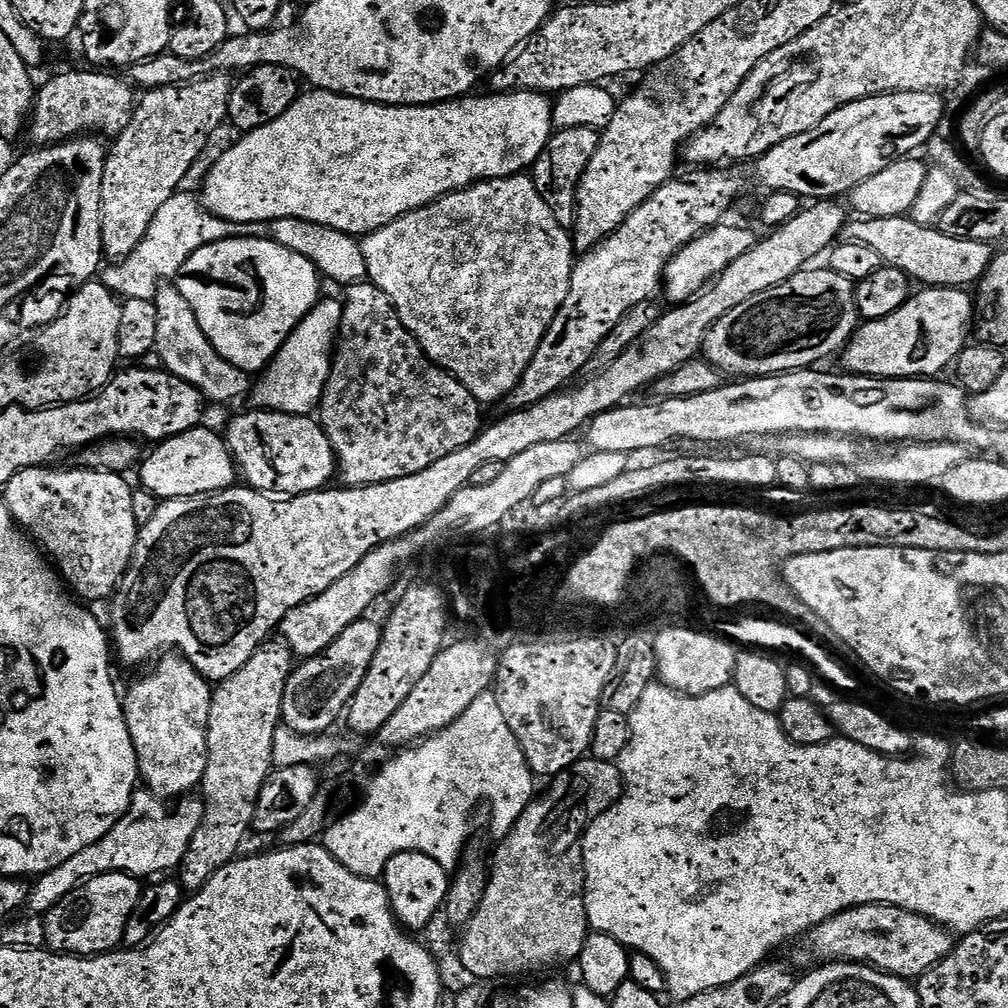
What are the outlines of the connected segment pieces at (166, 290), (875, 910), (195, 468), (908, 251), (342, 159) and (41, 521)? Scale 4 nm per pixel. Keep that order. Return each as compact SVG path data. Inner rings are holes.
M161 283L155 298L158 310L158 342L156 343L155 355L165 369L173 376L190 382L199 392L204 393L205 401L216 404L228 404L231 400L240 400L250 392L249 373L239 369L238 366L220 356L218 350L207 340L202 327L199 326L198 318L190 303L179 293L175 283Z
M858 904L824 920L807 933L808 948L816 962L869 964L891 976L909 982L930 971L952 953L953 933L942 924L919 916L917 912L895 908L889 904Z
M207 426L191 428L168 440L159 441L152 453L143 457L139 465L139 482L142 488L152 492L160 502L177 500L187 496L207 496L233 487L238 480L236 461L228 448L225 437L211 432Z
M911 215L895 216L894 218L852 218L845 223L839 239L843 243L862 242L862 246L870 246L884 259L889 268L897 268L908 275L908 279L920 286L934 288L962 288L968 284L979 285L980 280L992 265L994 255L993 245L986 242L974 242L970 238L954 238L950 234L940 231L939 227L914 222Z
M308 90L295 100L282 114L282 118L274 118L266 126L253 132L245 132L233 148L228 148L216 160L216 165L208 172L204 180L204 196L202 203L208 211L218 218L228 220L232 224L246 224L249 226L267 226L271 220L282 218L298 218L306 222L314 222L322 226L330 226L334 230L342 230L346 234L360 238L369 232L386 227L390 222L402 218L411 212L417 212L451 192L461 192L471 184L479 184L482 180L497 180L503 176L515 176L531 169L536 159L544 153L548 142L552 138L554 125L552 111L554 104L543 92L498 92L488 96L469 94L459 100L446 100L443 104L371 104L368 100L359 100L353 96L341 96L338 92L323 90Z
M56 466L27 468L14 474L14 478L3 485L3 503L7 504L21 529L47 553L65 585L81 601L107 601L128 572L136 540L140 537L141 525L136 524L134 518L133 485L128 485L124 481L127 479L119 472L73 466L64 476L62 469L52 467Z

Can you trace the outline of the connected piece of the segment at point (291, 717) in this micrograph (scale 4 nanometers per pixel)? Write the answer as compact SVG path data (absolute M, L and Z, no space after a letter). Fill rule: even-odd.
M371 618L355 620L319 656L309 656L297 663L288 676L282 698L283 727L303 736L316 738L324 734L339 716L341 719L358 686L362 686L362 678L366 678L370 670L370 662L380 645L381 631L381 625L375 624Z

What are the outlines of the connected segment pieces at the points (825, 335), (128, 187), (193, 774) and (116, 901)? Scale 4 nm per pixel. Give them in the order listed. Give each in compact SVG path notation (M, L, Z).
M809 267L794 274L786 282L766 290L762 294L754 294L742 306L734 306L730 314L726 314L709 330L704 339L703 359L708 360L721 373L732 378L751 378L754 376L778 376L782 372L808 370L819 360L827 358L831 352L839 353L844 345L852 339L858 327L856 311L856 284L850 278L842 278L842 274L833 272L831 267Z
M217 74L203 80L194 80L190 84L181 84L178 88L154 88L139 97L128 129L115 137L113 144L116 145L110 148L104 162L100 217L104 254L109 261L119 262L128 257L142 242L142 238L146 238L146 230L150 230L154 214L158 214L162 205L181 191L183 184L180 183L187 178L192 163L203 154L212 132L218 131L220 123L228 120L228 103L233 87L231 75Z
M179 654L161 655L151 668L152 672L133 682L128 697L122 700L140 767L139 779L148 783L147 791L161 798L184 798L191 788L201 787L206 774L213 685Z
M125 872L104 873L86 881L42 916L45 945L56 954L86 957L119 949L126 922L130 922L130 914L134 914L134 906L138 906L141 891L141 881Z

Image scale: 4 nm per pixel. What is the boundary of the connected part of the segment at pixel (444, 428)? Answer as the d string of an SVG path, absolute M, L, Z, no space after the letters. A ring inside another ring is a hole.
M354 284L347 292L338 351L333 355L324 397L318 405L318 419L336 451L339 479L344 479L341 481L350 488L394 482L394 478L418 474L418 470L434 466L438 458L446 458L446 454L470 446L482 431L480 401L474 399L458 378L432 362L398 318L392 300L386 298L376 284Z

